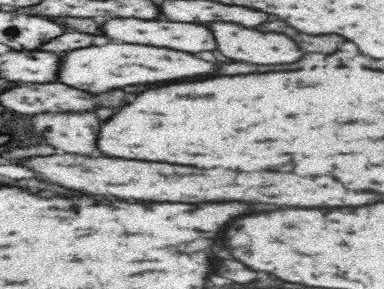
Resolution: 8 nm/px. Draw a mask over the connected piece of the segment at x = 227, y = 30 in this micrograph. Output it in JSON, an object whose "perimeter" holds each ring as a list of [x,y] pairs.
{"perimeter":[[[223,21],[207,23],[207,29],[215,37],[217,49],[233,61],[245,61],[245,63],[257,63],[257,65],[277,65],[277,63],[293,63],[303,55],[301,49],[297,49],[297,45],[281,33],[259,33],[259,31],[253,31],[253,29],[235,25],[235,23],[223,23]]]}

